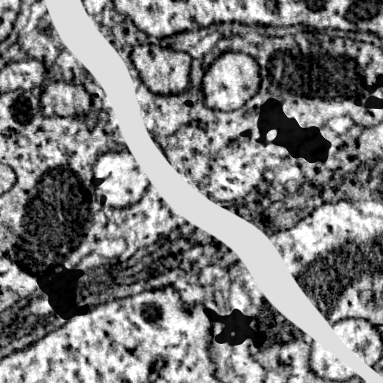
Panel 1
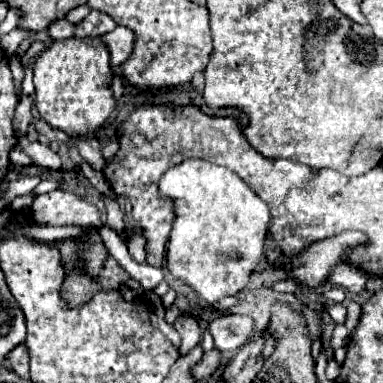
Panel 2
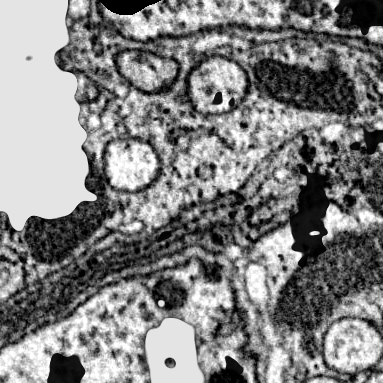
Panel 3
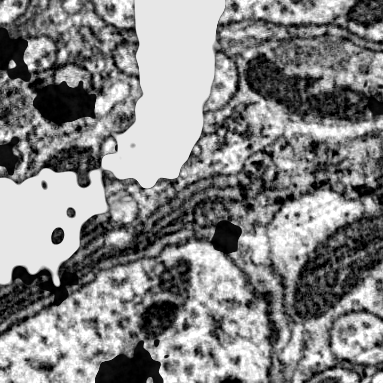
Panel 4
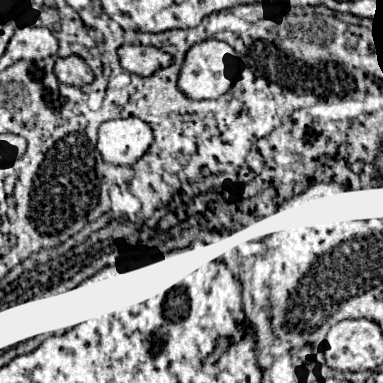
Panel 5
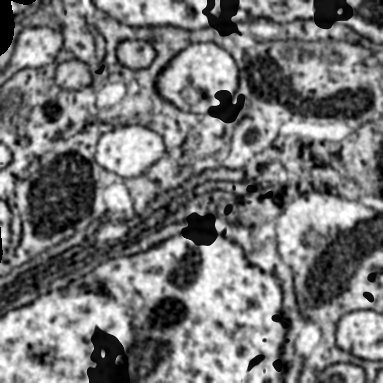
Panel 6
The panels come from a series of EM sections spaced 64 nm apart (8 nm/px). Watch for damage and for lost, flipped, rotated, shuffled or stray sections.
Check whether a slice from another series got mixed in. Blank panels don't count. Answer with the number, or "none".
2

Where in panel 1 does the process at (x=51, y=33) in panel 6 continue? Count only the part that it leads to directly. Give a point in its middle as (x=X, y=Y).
(x=18, y=76)

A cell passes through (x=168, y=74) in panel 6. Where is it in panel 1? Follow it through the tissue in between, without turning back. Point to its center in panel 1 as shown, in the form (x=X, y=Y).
(x=233, y=81)

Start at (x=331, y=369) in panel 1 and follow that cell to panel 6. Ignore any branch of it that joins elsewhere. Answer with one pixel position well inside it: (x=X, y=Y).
(x=368, y=334)

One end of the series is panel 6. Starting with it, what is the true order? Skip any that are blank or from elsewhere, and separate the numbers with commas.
6, 4, 5, 3, 1

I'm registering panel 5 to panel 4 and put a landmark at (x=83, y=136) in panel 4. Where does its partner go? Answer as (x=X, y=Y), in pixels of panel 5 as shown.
(x=81, y=120)

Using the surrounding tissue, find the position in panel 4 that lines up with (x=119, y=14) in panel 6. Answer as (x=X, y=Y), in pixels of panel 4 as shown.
(x=114, y=16)

